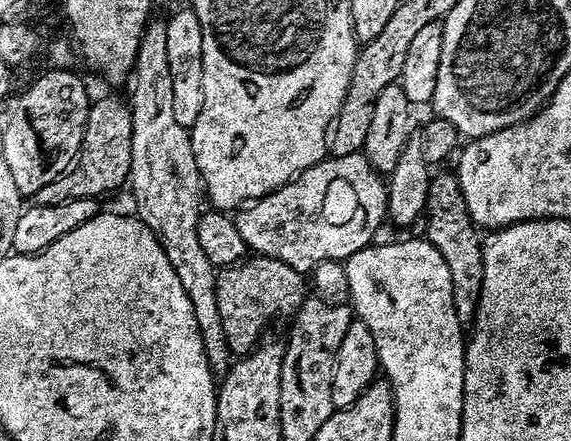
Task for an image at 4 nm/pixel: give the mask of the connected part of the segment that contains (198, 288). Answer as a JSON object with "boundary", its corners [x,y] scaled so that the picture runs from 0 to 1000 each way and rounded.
{"boundary":[[[266,48],[250,68],[231,161],[233,204],[226,247],[231,272],[229,385],[226,433],[236,449],[238,492],[252,503],[282,553],[315,646],[335,680],[343,735],[357,771],[357,794],[375,846],[391,848],[408,812],[377,694],[378,610],[349,558],[345,508],[350,499],[352,406],[336,315],[306,277],[305,215],[298,143],[292,141],[292,82],[287,48]]]}

